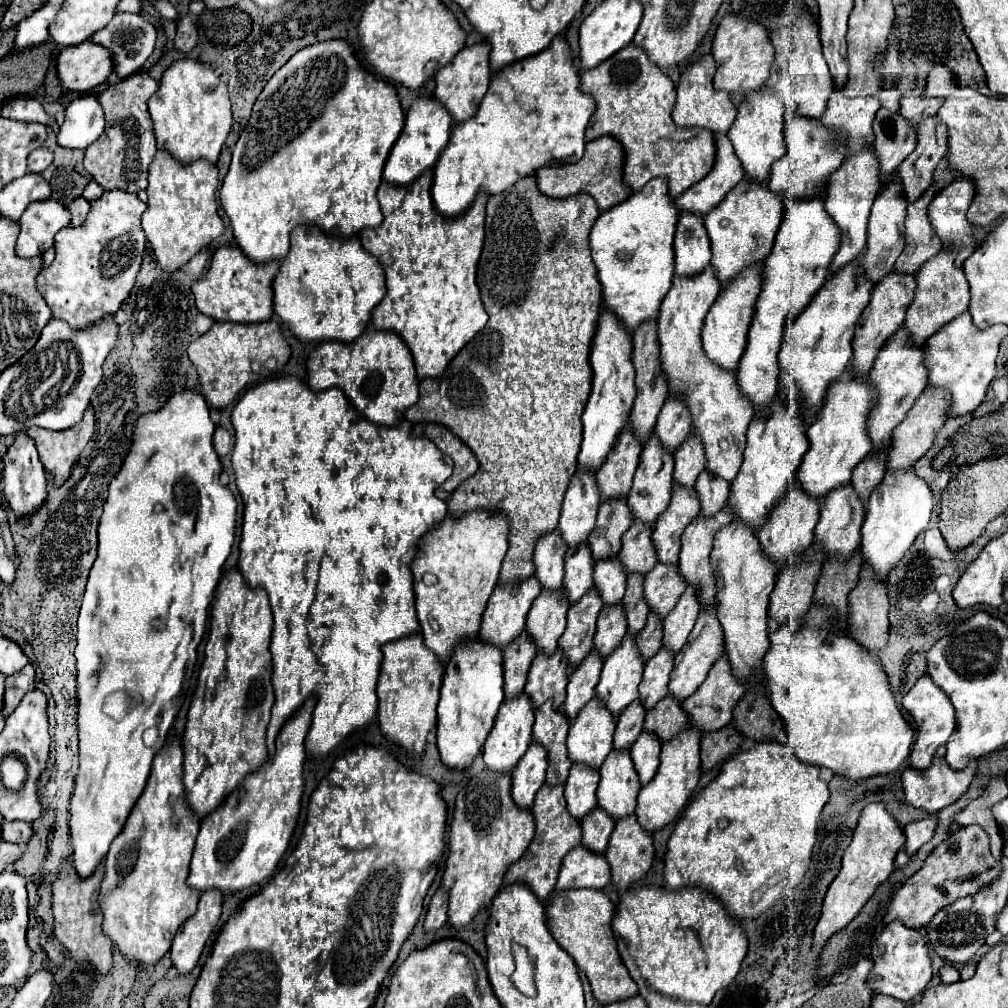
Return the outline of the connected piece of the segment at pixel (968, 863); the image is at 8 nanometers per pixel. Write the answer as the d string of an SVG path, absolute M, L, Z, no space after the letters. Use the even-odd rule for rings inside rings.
M963 826L953 832L947 840L943 840L923 862L923 868L915 872L895 894L885 922L901 920L907 928L923 928L927 926L933 916L953 904L957 898L973 896L979 888L991 884L1001 874L1001 862L993 858L989 850L989 836L987 832L977 826Z

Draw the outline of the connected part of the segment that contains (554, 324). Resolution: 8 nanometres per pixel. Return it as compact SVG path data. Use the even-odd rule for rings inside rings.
M535 176L529 178L521 178L519 182L515 182L513 186L509 186L507 190L503 190L501 194L493 194L487 198L487 222L485 222L485 244L483 244L483 252L481 252L481 260L479 260L479 270L477 270L477 286L481 290L481 300L483 306L489 314L489 320L485 324L485 328L473 338L469 340L461 352L457 352L457 356L449 362L447 370L443 372L443 376L439 378L425 378L421 380L419 386L419 400L405 410L405 418L413 424L419 422L439 422L443 426L447 426L455 436L459 436L477 456L479 460L479 470L463 480L459 484L459 490L455 490L451 494L451 500L447 502L449 510L453 516L463 516L463 512L473 512L477 508L487 508L487 510L501 510L511 518L511 532L509 532L509 550L507 556L503 560L501 566L501 576L499 580L503 584L507 582L517 582L517 580L525 580L529 576L535 574L535 566L533 566L533 548L535 542L539 540L541 534L553 530L559 522L559 514L561 514L561 504L563 504L563 496L565 490L569 486L571 480L571 472L575 472L577 468L577 454L581 448L581 414L585 410L585 402L591 394L591 378L593 372L589 368L589 352L591 352L591 340L595 334L595 326L597 326L597 314L601 310L601 284L597 278L597 268L591 256L591 248L589 248L589 232L599 216L599 208L595 204L595 200L589 194L575 194L569 198L549 198L545 194L541 194L541 190L537 188L537 180ZM559 236L557 244L553 248L549 248L549 242Z

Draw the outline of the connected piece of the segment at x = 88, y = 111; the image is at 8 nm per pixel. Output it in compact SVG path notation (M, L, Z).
M85 96L73 100L65 108L65 122L59 126L57 144L63 148L85 150L95 142L105 128L103 110L95 96Z

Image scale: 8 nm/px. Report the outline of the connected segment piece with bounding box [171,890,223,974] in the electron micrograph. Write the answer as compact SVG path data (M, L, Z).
M219 890L203 892L197 912L189 916L177 930L171 946L171 958L179 974L189 974L195 968L211 930L221 916L221 904L223 894Z

